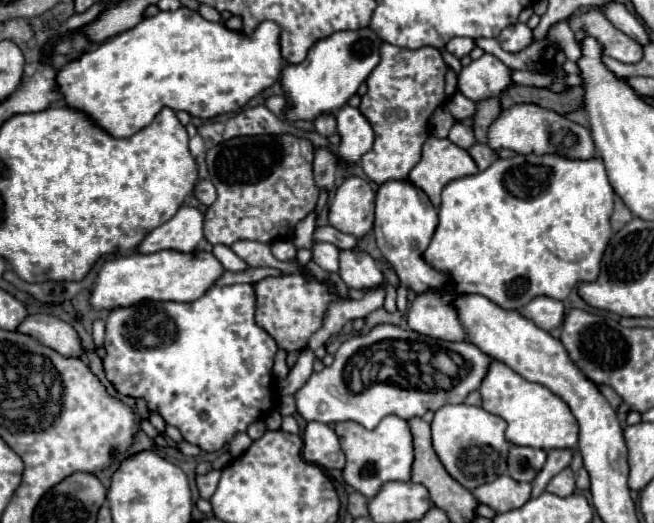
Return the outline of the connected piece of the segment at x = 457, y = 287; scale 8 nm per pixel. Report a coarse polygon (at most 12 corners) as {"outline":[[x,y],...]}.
{"outline":[[523,156],[443,188],[423,258],[451,290],[409,328],[465,340],[453,302],[517,312],[595,282],[603,160]]}

